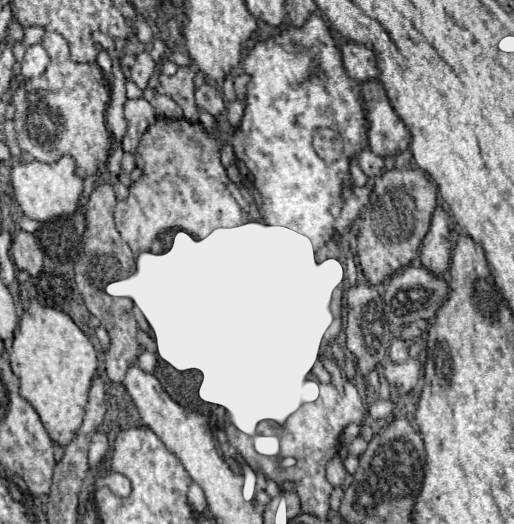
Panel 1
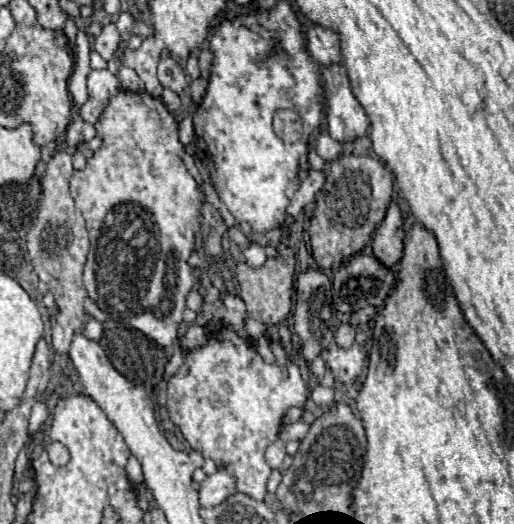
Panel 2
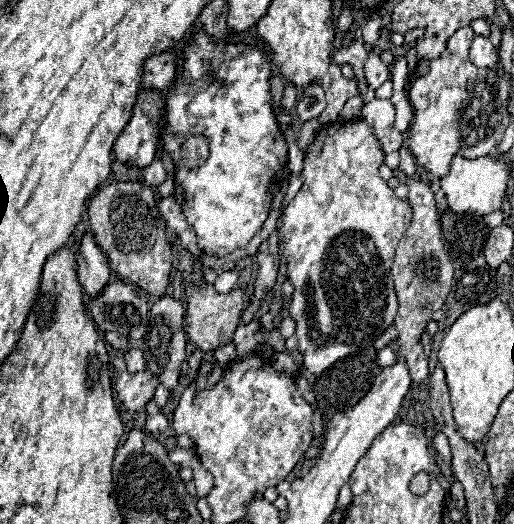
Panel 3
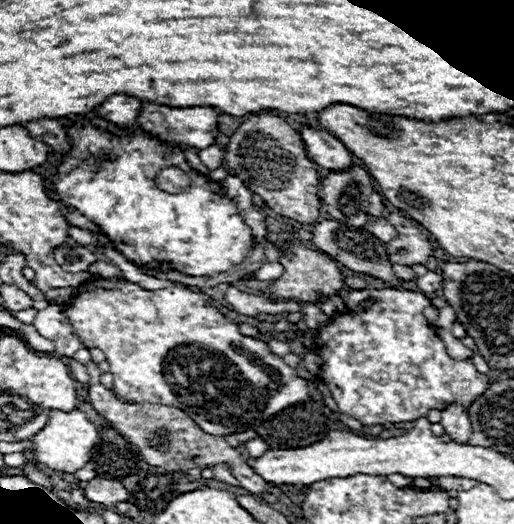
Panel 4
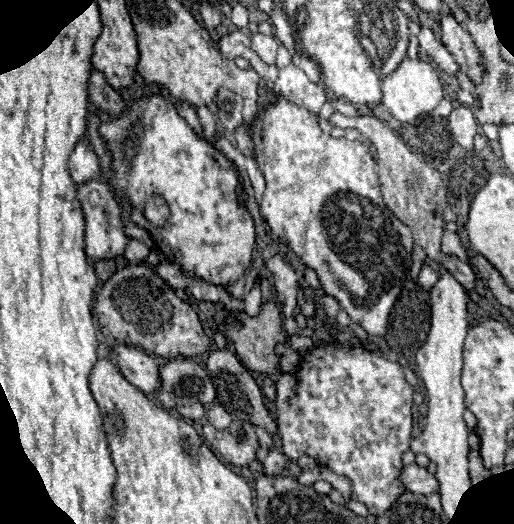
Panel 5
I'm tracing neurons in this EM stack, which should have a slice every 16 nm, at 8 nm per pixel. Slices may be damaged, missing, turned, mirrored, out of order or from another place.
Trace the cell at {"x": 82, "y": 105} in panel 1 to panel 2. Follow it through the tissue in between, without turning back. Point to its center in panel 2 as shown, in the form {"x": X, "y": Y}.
{"x": 23, "y": 79}

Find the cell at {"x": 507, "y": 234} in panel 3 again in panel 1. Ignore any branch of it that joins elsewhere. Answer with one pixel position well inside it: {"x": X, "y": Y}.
{"x": 28, "y": 255}

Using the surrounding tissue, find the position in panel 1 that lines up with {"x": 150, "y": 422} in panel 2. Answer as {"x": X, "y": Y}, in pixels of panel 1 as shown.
{"x": 210, "y": 448}

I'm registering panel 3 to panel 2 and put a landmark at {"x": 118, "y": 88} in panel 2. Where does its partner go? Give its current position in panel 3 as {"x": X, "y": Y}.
{"x": 364, "y": 116}

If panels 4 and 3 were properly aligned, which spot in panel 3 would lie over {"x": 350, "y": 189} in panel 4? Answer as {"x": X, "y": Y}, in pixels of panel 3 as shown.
{"x": 115, "y": 310}

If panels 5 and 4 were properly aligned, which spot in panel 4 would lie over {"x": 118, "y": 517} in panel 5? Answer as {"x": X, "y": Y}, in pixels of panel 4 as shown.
{"x": 476, "y": 123}

